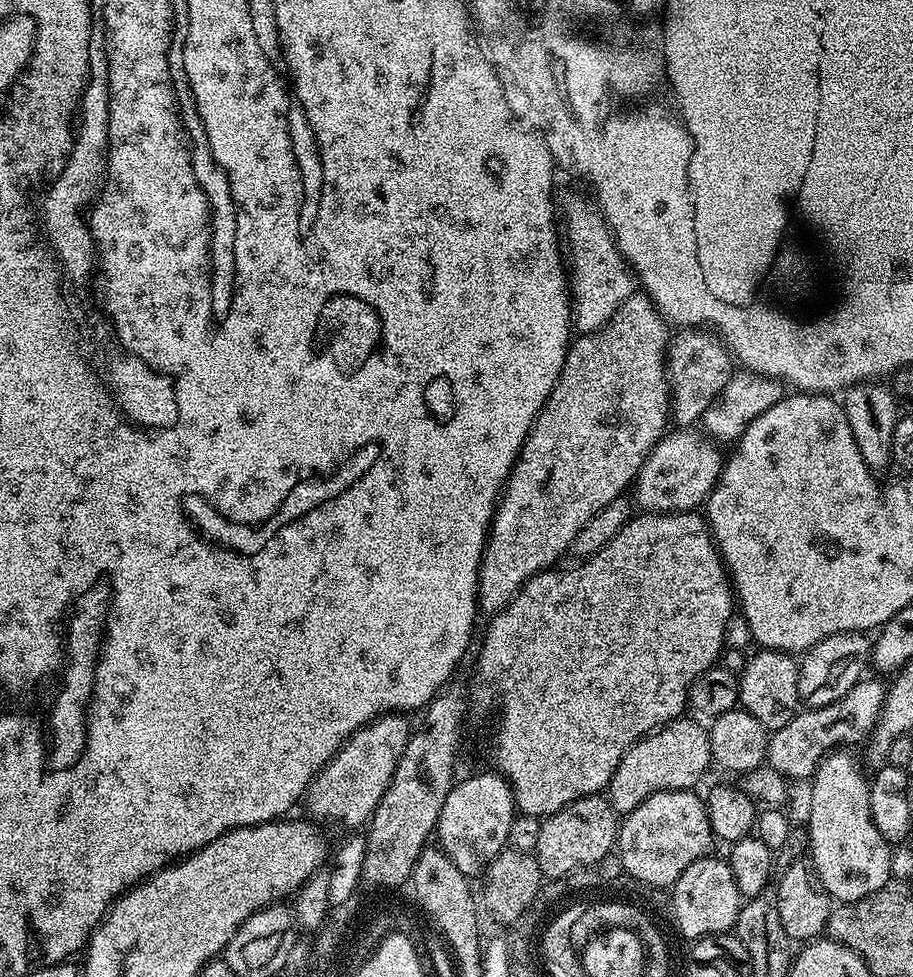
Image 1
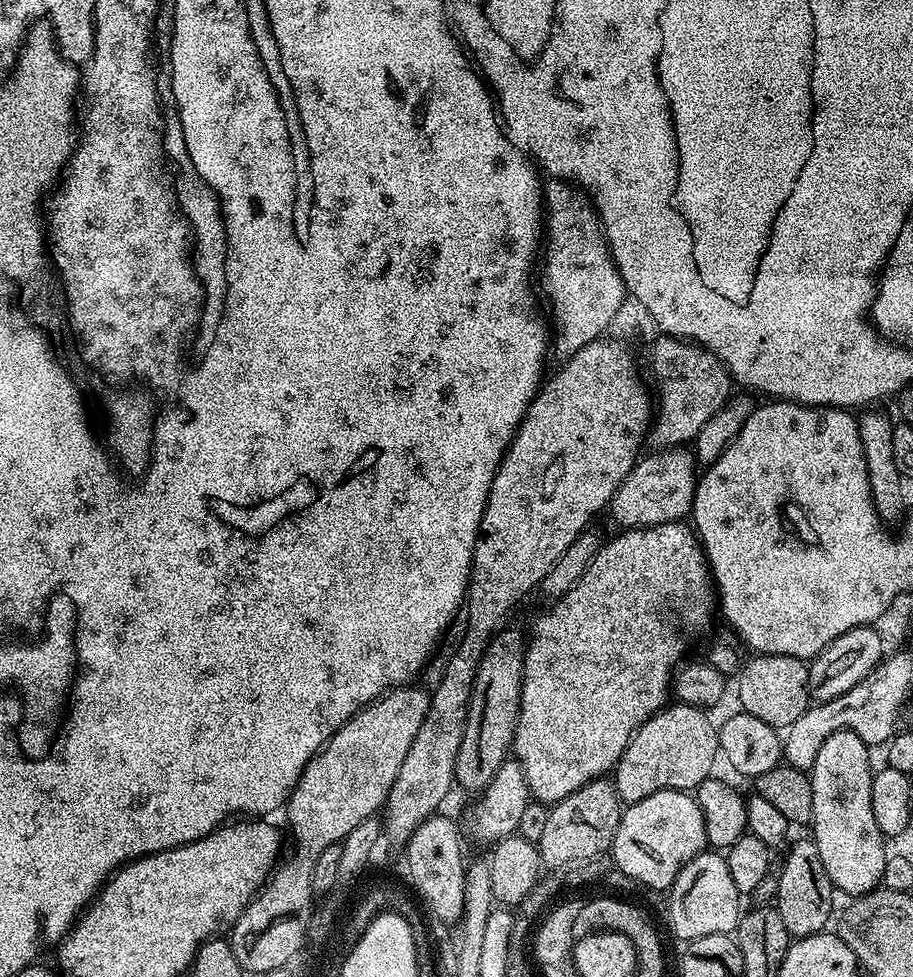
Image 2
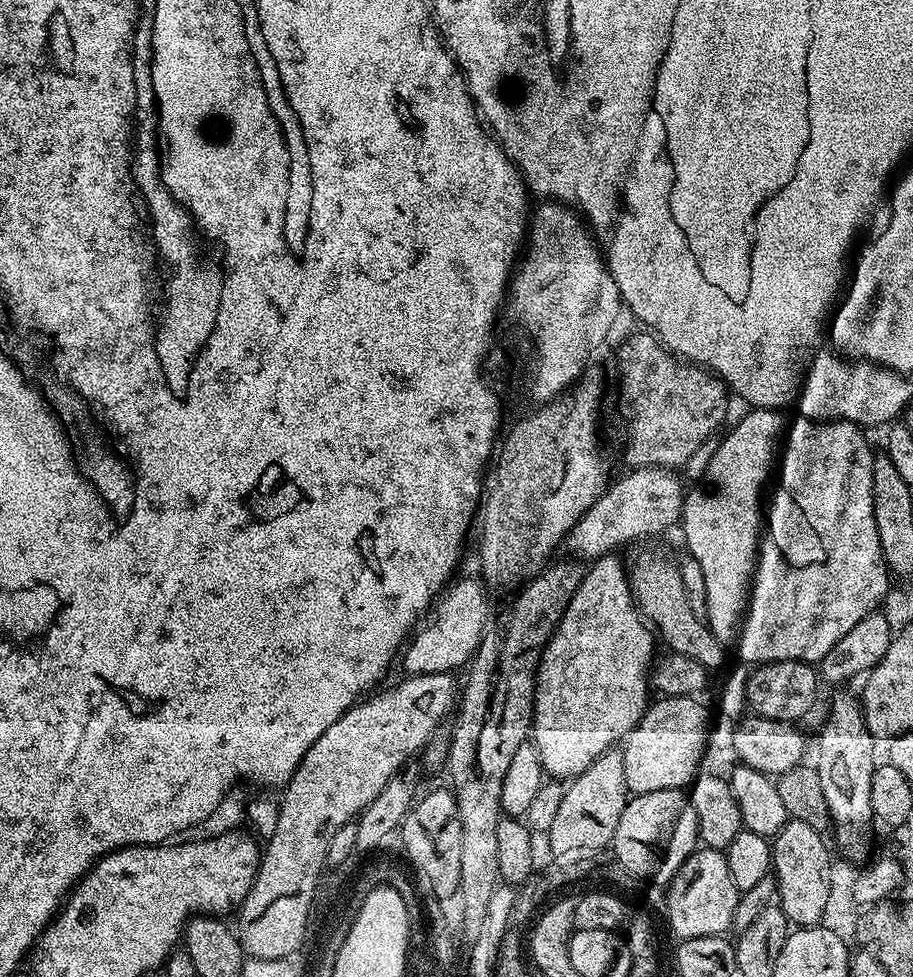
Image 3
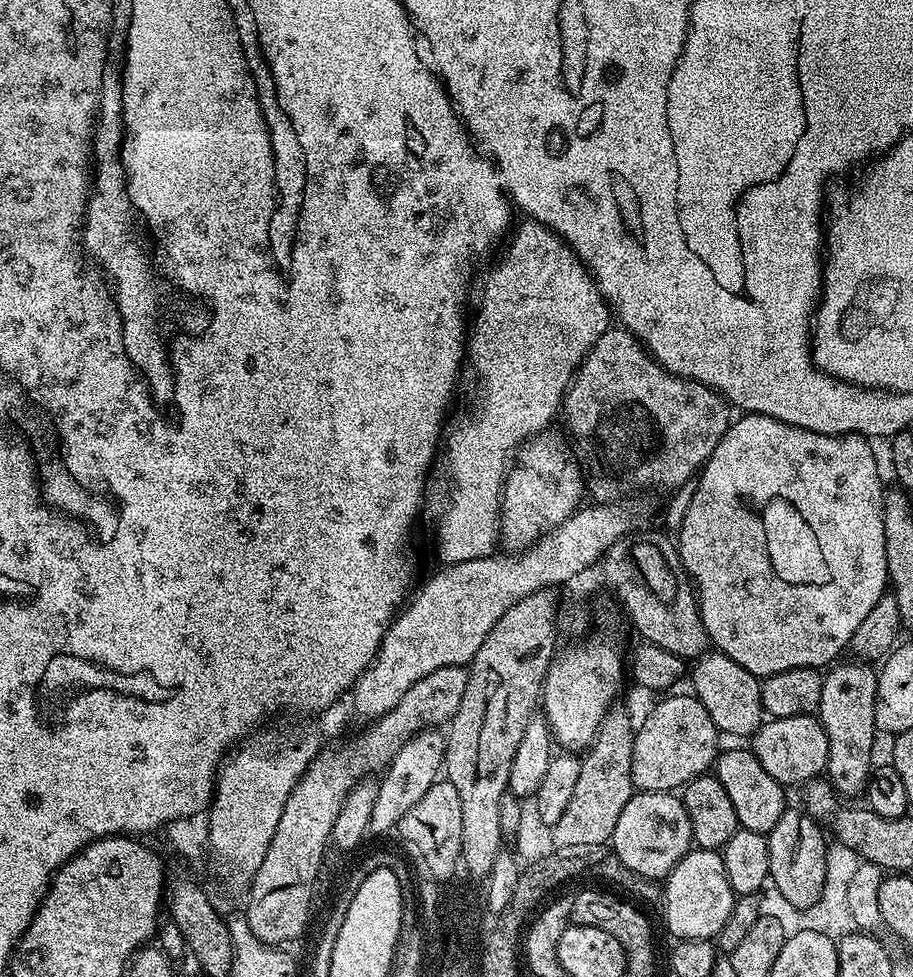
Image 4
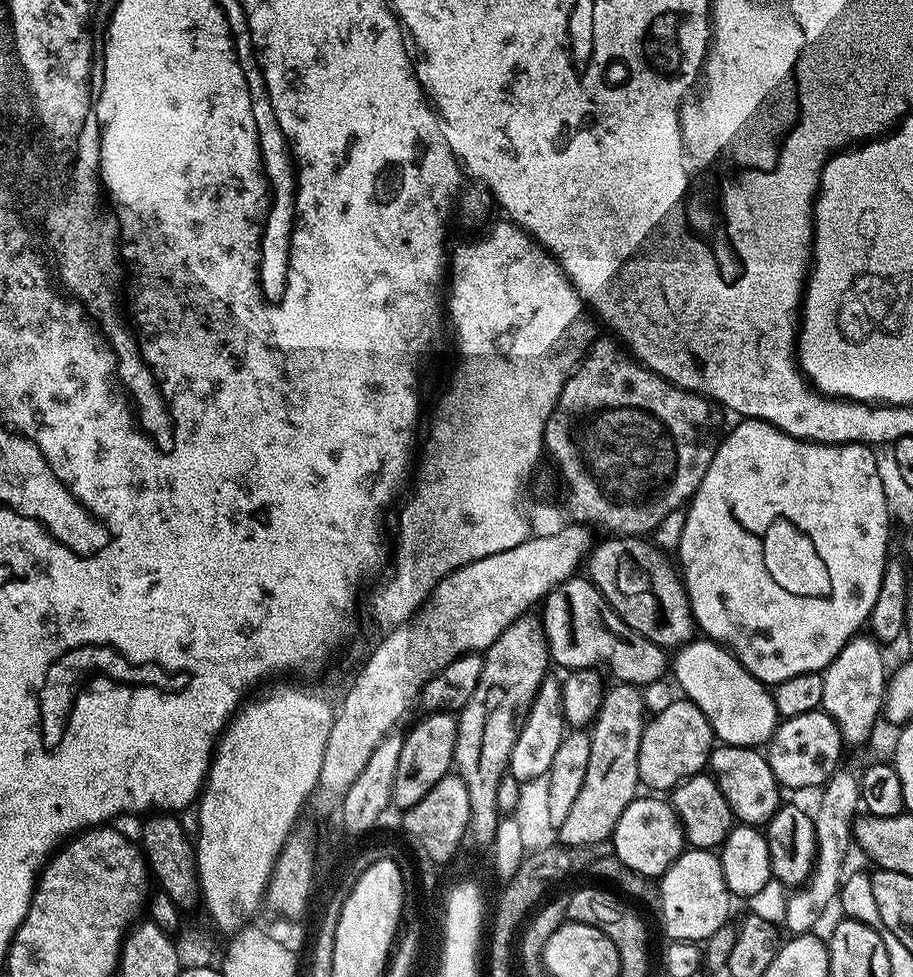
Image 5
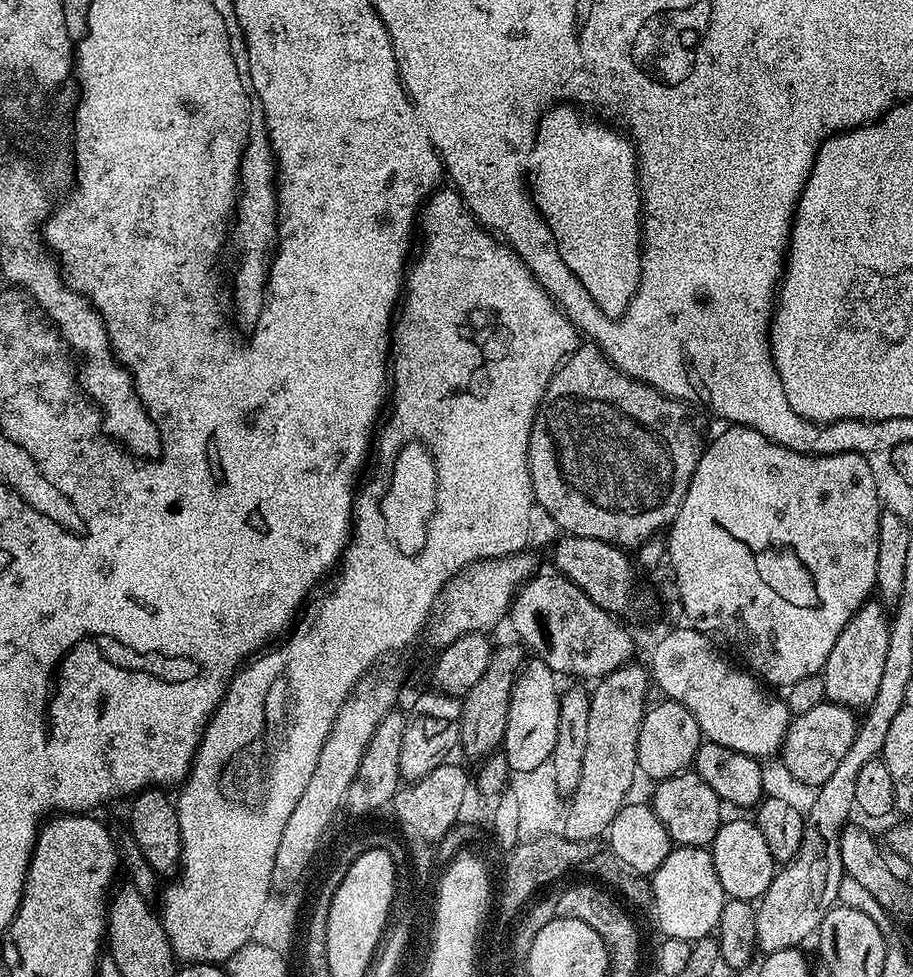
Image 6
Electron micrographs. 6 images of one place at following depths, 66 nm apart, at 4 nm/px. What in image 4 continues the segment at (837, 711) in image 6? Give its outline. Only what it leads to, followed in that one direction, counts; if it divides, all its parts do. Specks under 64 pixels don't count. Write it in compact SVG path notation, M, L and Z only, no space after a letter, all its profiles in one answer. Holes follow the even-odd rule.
M812 714L765 719L751 737L750 747L766 774L785 786L803 786L817 779L828 767L828 736L819 719Z

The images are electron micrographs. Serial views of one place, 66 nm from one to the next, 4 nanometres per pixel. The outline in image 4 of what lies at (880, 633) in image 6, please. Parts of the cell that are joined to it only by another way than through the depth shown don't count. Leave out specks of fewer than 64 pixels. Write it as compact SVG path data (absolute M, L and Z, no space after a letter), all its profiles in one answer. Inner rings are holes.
M836 662L823 673L818 719L828 736L826 779L841 797L863 793L873 771L872 735L877 735L876 682L878 672L871 663Z

